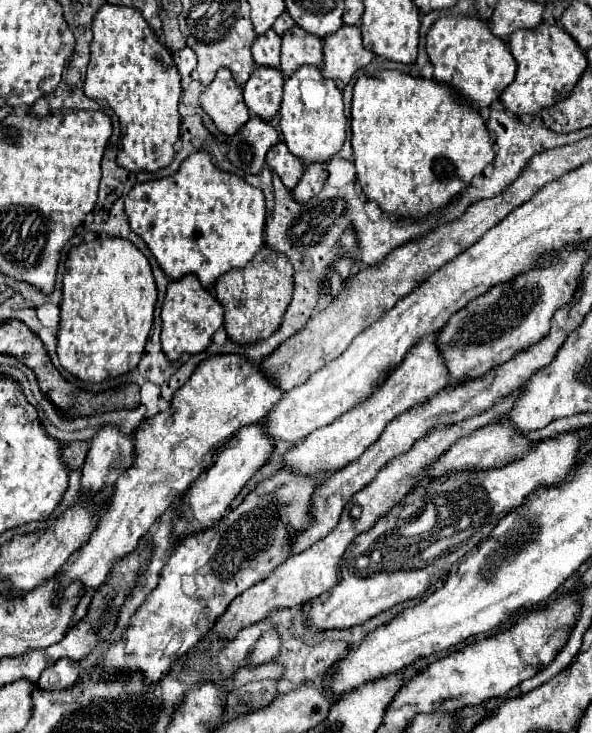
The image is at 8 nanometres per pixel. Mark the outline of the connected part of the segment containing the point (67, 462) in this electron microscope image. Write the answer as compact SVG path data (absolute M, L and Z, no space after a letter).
M73 441L61 449L61 463L67 469L81 469L87 457L87 451L89 451L89 445L85 441Z

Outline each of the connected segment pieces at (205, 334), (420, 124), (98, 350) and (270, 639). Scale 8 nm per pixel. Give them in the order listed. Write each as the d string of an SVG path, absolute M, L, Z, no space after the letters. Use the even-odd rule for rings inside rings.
M185 275L167 285L167 297L163 301L161 319L163 319L161 331L163 353L167 355L169 361L177 361L183 355L201 353L211 345L215 331L223 325L223 305L201 287L195 275Z
M381 71L371 77L361 75L353 87L351 101L351 147L355 157L357 181L363 195L375 201L383 213L421 219L429 213L445 209L475 175L493 161L493 145L489 131L477 109L461 103L449 87L423 77L411 77L403 71Z
M101 235L93 243L83 243L79 247L73 247L65 261L63 301L59 305L61 323L57 335L57 357L61 367L67 369L73 377L87 383L101 383L107 379L115 379L135 369L143 357L145 343L153 327L155 303L157 303L157 289L149 261L129 241Z
M275 631L265 633L265 635L257 641L257 645L255 645L253 653L251 653L251 663L253 663L253 665L263 665L263 663L271 661L271 659L277 655L277 651L279 651L279 643L281 643L281 641L279 641L279 637L277 637Z

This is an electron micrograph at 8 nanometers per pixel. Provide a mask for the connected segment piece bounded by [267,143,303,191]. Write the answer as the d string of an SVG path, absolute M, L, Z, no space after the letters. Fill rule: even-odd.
M277 143L267 153L267 167L271 167L281 177L283 185L289 191L297 185L299 175L303 173L303 163L299 159L293 159L293 155L289 155L289 149L285 147L285 143Z

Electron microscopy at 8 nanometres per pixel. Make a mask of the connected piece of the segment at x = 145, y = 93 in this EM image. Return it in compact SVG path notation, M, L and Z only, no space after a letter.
M103 5L95 19L93 19L93 41L91 41L91 61L87 65L87 75L85 75L85 85L83 85L83 91L89 99L103 99L107 101L107 105L115 111L115 115L119 117L119 125L121 125L121 151L117 153L117 165L127 169L127 171L149 171L149 173L155 173L159 169L165 169L171 161L173 161L173 155L175 155L175 141L179 139L179 125L181 125L181 117L177 113L177 107L179 107L179 97L181 97L181 77L177 75L177 65L173 63L173 55L167 51L165 45L161 45L155 37L155 33L151 31L151 27L145 23L141 11L133 9L133 7L119 7L119 5Z

